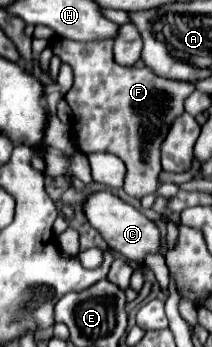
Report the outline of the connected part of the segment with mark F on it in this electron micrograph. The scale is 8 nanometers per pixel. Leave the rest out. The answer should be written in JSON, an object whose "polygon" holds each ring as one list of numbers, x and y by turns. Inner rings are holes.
{"polygon":[[54,40,54,54,68,62,74,72,74,86,66,100,72,108,72,130,82,152,110,152,126,164,124,190,142,198,158,190,162,142,172,122,184,114,184,100,194,92,192,82,168,80,154,74,148,66,124,68,116,64,112,42,76,44,74,40]]}

